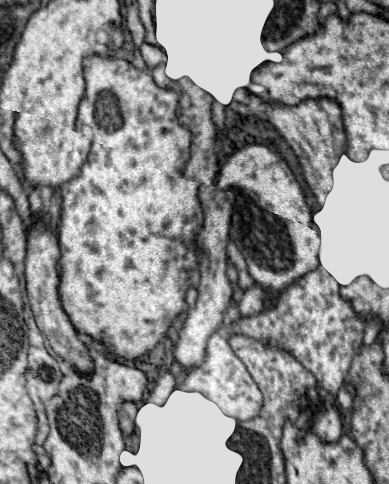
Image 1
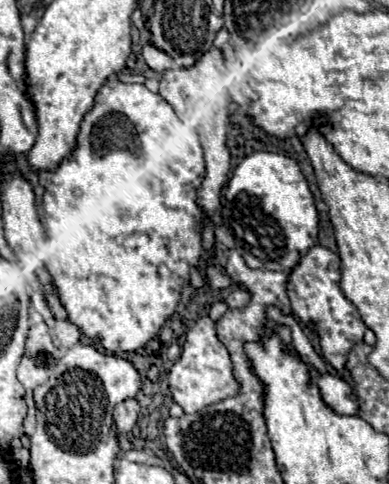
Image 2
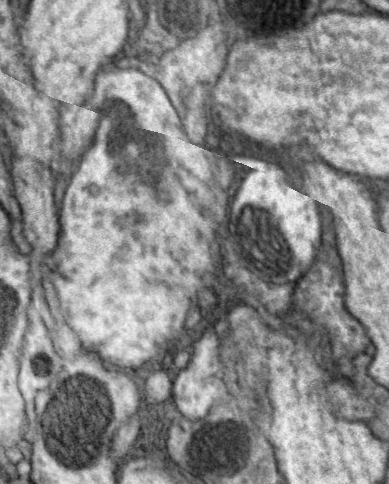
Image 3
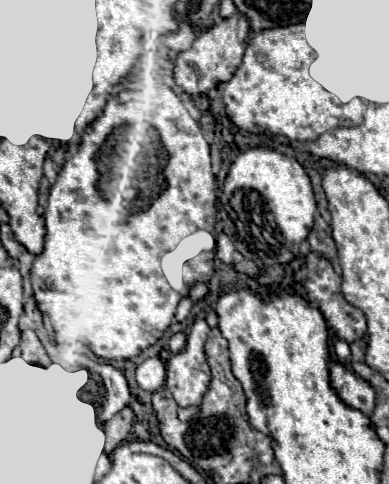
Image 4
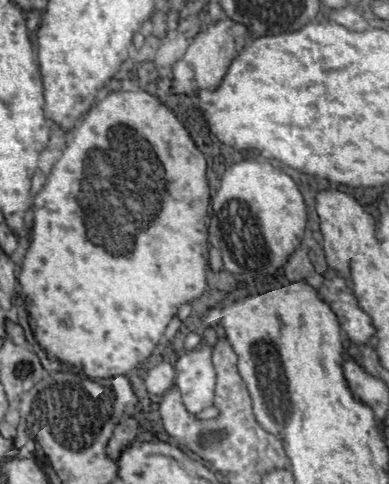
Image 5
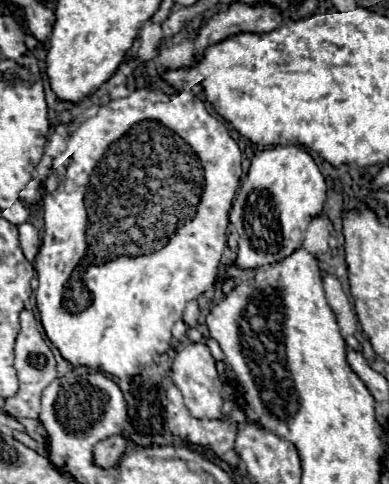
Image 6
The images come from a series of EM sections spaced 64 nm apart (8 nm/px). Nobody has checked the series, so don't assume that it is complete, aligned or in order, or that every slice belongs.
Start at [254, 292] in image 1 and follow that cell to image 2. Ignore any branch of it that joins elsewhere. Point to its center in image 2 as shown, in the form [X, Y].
[237, 299]

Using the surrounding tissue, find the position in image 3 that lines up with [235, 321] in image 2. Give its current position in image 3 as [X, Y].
[240, 332]

